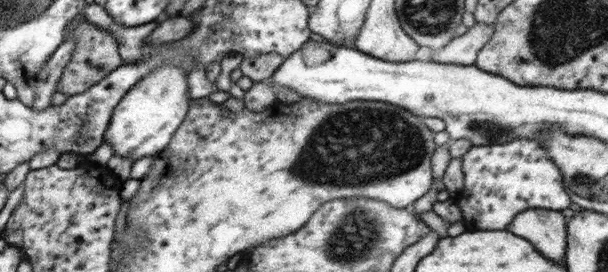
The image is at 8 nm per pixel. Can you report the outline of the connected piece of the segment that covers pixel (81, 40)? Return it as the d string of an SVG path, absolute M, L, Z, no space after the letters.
M86 20L78 21L74 25L70 37L75 38L75 49L73 49L72 57L56 85L56 91L67 96L87 92L89 88L124 64L119 43L114 34L109 33L107 29L101 29L100 26L93 25L92 22Z

